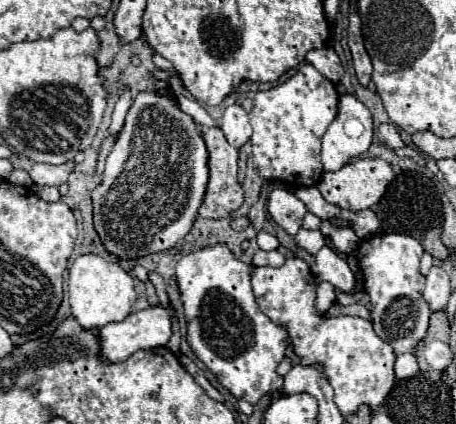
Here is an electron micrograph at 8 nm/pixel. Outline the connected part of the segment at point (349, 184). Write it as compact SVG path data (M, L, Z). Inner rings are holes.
M359 158L359 160L345 164L337 172L323 172L321 180L317 182L317 188L329 204L357 212L357 210L367 210L373 204L377 204L381 200L381 196L385 194L385 188L393 180L395 180L395 172L389 162L385 162L381 158Z

